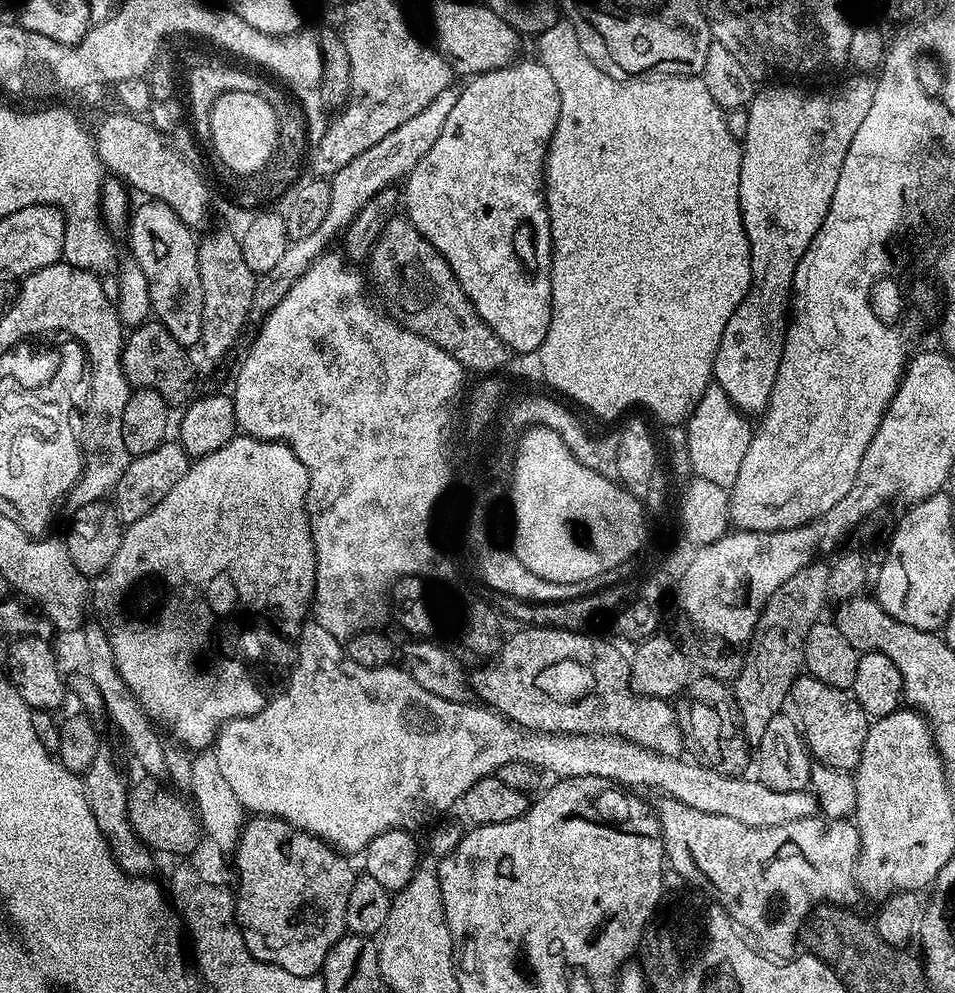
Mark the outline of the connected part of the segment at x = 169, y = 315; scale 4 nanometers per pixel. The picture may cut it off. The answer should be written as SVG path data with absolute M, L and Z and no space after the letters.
M151 198L143 201L145 204L138 207L130 216L130 231L132 230L132 252L134 261L141 267L149 284L149 302L155 319L170 330L174 339L183 346L191 349L199 345L202 334L202 278L198 274L198 236L193 229L182 222L182 218L170 206Z

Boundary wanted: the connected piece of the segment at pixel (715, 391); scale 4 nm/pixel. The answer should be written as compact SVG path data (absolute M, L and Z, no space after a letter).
M709 386L704 391L691 416L686 421L686 457L701 480L709 480L727 489L738 478L738 466L742 466L750 428L744 425L745 417L734 407L732 399L719 386Z

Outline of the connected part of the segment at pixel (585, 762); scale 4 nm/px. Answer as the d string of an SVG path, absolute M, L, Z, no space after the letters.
M536 734L531 738L531 759L542 766L545 773L553 772L553 777L556 778L597 776L620 786L645 784L648 788L657 788L664 796L673 796L686 806L694 806L694 810L702 810L706 814L722 814L755 828L782 826L786 822L817 815L818 812L817 798L811 791L773 790L758 778L744 780L743 775L725 776L703 763L687 764L684 758L659 756L657 752L651 752L637 744L629 744L618 736L597 738Z

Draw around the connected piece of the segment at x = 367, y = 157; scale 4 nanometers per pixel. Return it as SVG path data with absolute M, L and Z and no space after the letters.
M453 86L442 90L438 97L426 106L425 110L419 111L413 118L402 122L402 126L398 126L398 130L386 134L386 138L382 138L382 142L374 142L374 146L370 146L370 150L366 150L361 156L356 156L350 162L346 162L346 166L342 166L342 170L338 170L330 177L330 210L326 210L326 218L322 218L322 226L318 226L318 230L314 230L314 234L310 234L310 238L294 240L288 245L282 268L283 271L289 272L289 277L299 276L315 260L329 251L331 244L328 243L336 235L337 239L345 231L359 211L366 207L379 191L396 182L392 180L398 179L397 181L399 181L401 178L407 177L412 167L426 154L426 150L430 150L430 146L434 146L446 118L450 116L450 111L454 110L458 96L459 89L457 87Z

